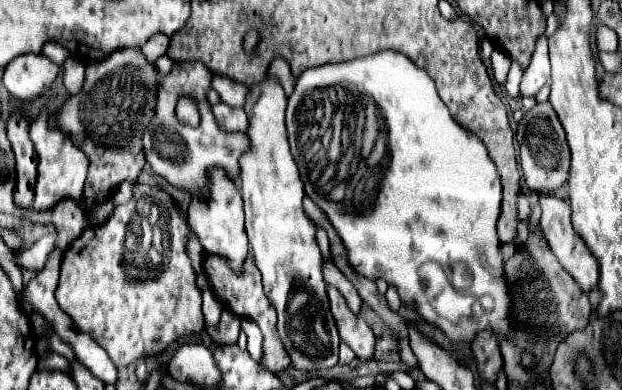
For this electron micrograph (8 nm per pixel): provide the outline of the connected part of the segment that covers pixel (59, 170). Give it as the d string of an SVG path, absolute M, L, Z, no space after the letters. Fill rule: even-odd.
M43 112L31 124L31 130L29 130L29 136L37 152L37 160L39 160L39 176L37 176L35 202L33 202L35 212L51 212L59 202L69 198L81 200L87 166L89 166L87 156L79 148L75 148L75 144L67 140L65 134L61 134L57 128L51 128L47 122L49 122L49 112Z

